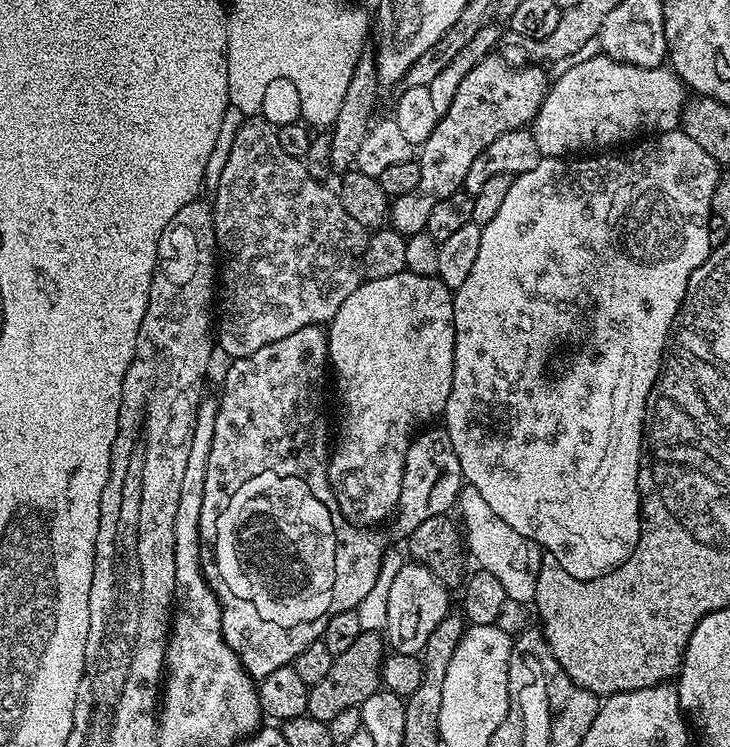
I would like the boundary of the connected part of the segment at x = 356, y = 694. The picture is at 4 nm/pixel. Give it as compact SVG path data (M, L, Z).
M363 631L351 643L351 647L348 647L347 651L332 657L332 665L330 671L326 673L326 678L322 678L322 682L309 687L306 715L318 722L327 724L341 710L359 708L362 702L366 702L366 698L370 698L370 694L381 691L380 668L384 664L385 655L385 637L379 631Z

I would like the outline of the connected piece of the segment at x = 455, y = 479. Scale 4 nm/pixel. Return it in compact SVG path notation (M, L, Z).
M432 426L421 431L413 439L412 446L406 454L402 474L398 517L400 516L400 524L404 527L403 531L410 533L422 522L426 522L426 518L451 513L459 501L460 489L464 483L462 466L458 462L458 454L454 454L454 442L450 442L448 429Z

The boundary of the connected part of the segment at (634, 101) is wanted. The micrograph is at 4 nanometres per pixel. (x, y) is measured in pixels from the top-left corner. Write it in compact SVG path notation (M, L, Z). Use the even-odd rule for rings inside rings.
M603 54L589 60L577 59L568 66L557 80L555 77L551 81L536 119L530 125L541 157L596 154L680 128L686 89L671 67L643 68L611 60Z

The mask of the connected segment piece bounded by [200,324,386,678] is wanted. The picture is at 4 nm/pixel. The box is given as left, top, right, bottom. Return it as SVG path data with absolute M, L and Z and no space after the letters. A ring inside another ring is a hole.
M311 324L310 326L303 328L302 330L294 330L294 334L286 334L286 338L278 338L278 342L270 342L270 346L262 346L262 350L254 350L254 354L250 354L246 358L238 358L232 360L229 363L228 373L224 376L224 389L218 393L218 399L220 405L218 406L218 418L214 422L214 442L210 442L210 462L206 462L206 486L202 490L202 514L200 515L200 569L204 572L206 582L211 588L222 590L222 603L220 606L220 621L222 622L222 634L224 635L224 641L230 646L230 650L234 650L234 654L240 658L240 665L247 670L248 675L253 678L262 678L266 674L274 674L274 670L279 668L289 667L295 661L298 654L302 654L302 650L306 650L306 646L310 646L316 640L321 639L324 631L326 630L327 622L330 618L336 614L342 613L342 611L350 611L356 609L359 603L362 602L362 598L366 597L366 594L370 594L374 590L375 579L378 578L380 563L383 560L384 553L386 551L386 544L384 540L379 536L379 531L376 531L368 526L361 526L358 524L352 524L347 520L344 514L338 514L338 510L334 510L336 514L336 520L304 520L304 516L294 516L294 482L296 482L296 476L312 476L312 472L320 472L320 470L328 470L328 462L322 462L322 460L328 460L330 455L330 428L322 428L322 421L318 420L318 412L316 412L316 396L326 396L324 386L324 371L329 371L330 365L328 362L328 338L323 327ZM224 520L284 520L284 536L286 536L286 530L288 530L288 540L290 542L288 546L292 548L290 554L292 556L292 578L294 582L308 582L312 588L312 594L310 598L304 598L300 606L324 606L318 614L310 616L310 618L304 618L304 620L298 620L298 622L292 622L290 626L282 626L278 622L272 620L270 622L254 622L252 616L236 616L236 612L232 612L232 604L254 604L258 608L258 604L252 600L252 598L232 598L232 586L228 584L228 580L224 578L224 572L222 568L218 568L218 537L220 534L224 536Z

